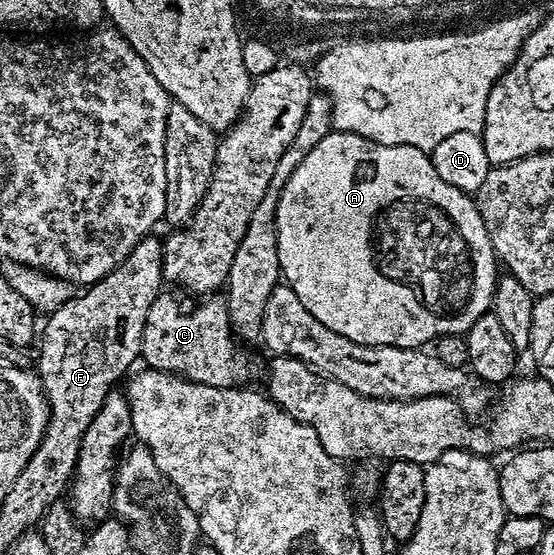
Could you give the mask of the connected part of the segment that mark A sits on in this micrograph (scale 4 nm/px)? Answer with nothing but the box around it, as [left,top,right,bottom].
[276,130,500,348]

